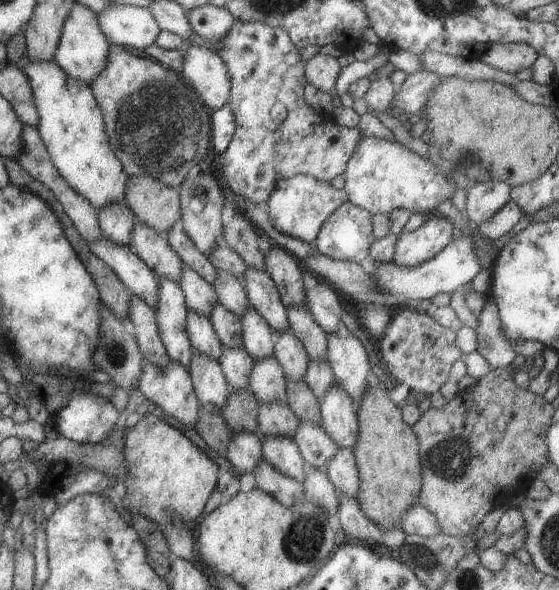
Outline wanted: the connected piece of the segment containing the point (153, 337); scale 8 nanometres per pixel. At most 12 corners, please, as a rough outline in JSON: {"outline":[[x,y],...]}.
{"outline":[[135,294],[129,317],[143,358],[167,367],[154,309]]}

